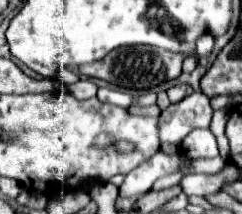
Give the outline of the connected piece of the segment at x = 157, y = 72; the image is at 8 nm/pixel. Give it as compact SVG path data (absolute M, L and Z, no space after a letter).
M132 45L132 47L118 47L100 61L80 65L80 73L86 77L104 79L108 83L114 83L114 85L126 87L126 89L152 89L166 81L178 79L182 73L184 59L186 59L186 55L176 53L176 51L166 51L166 49L158 49L158 47L150 47L150 45Z

